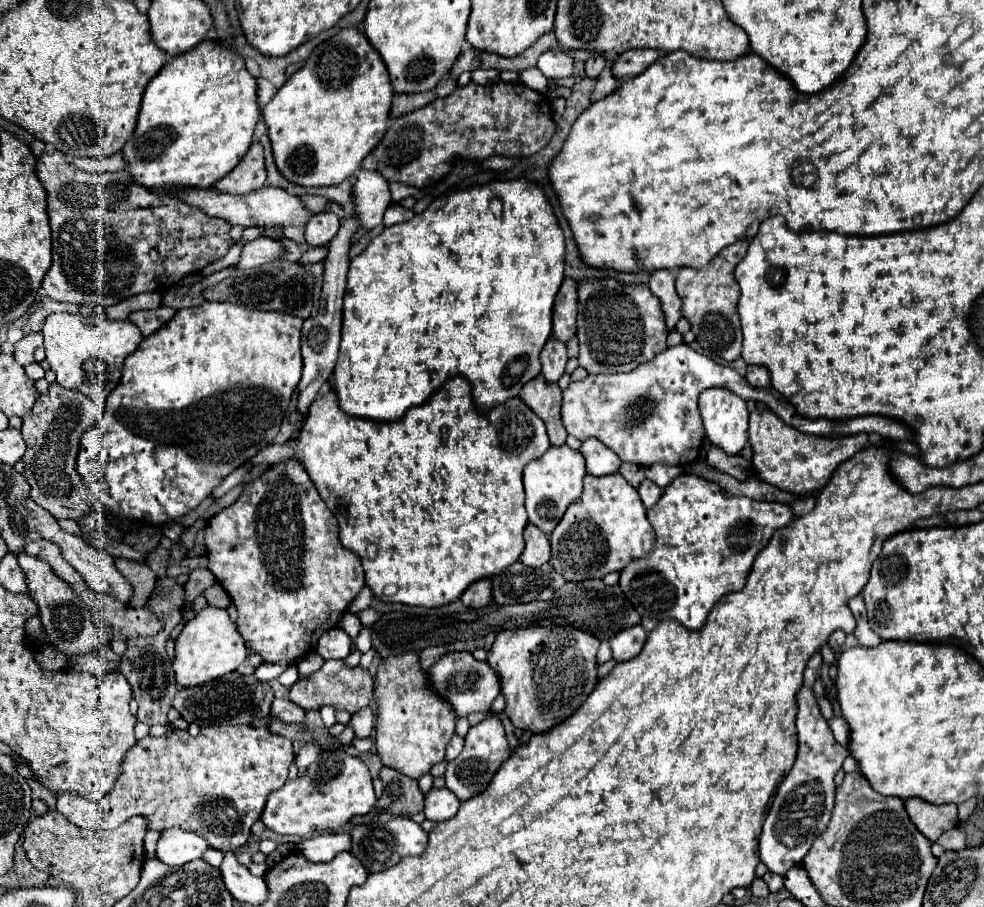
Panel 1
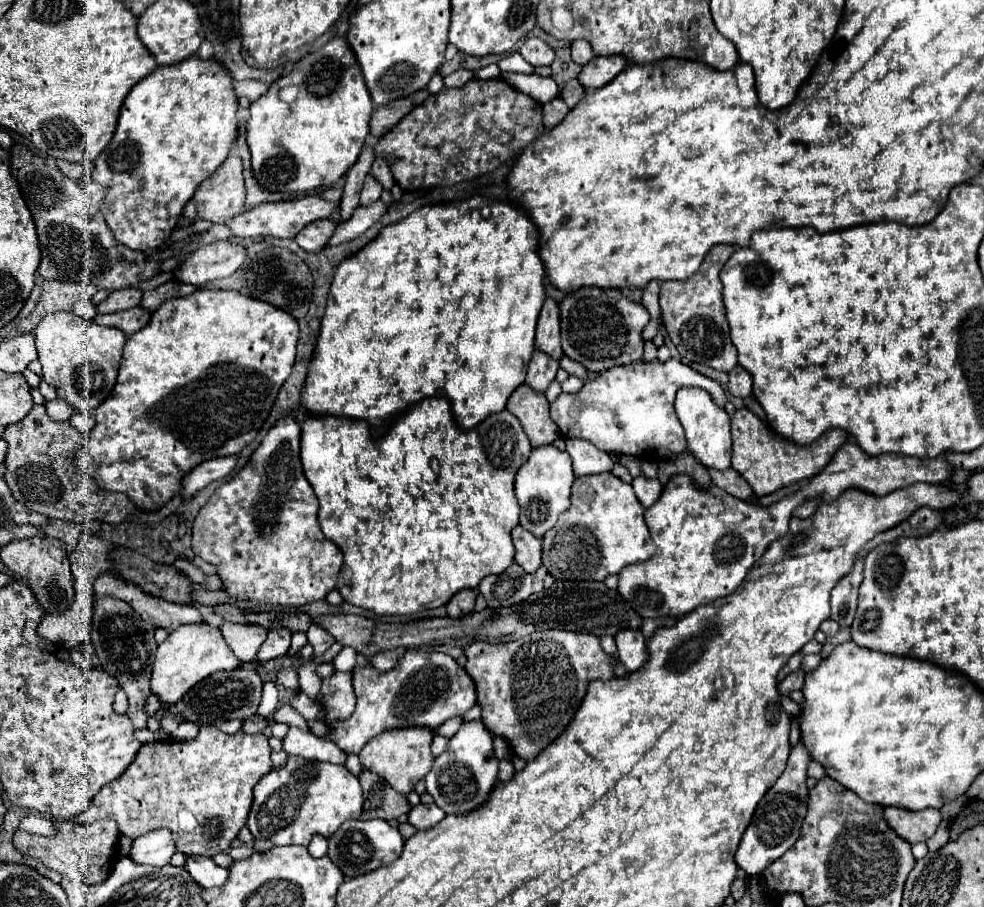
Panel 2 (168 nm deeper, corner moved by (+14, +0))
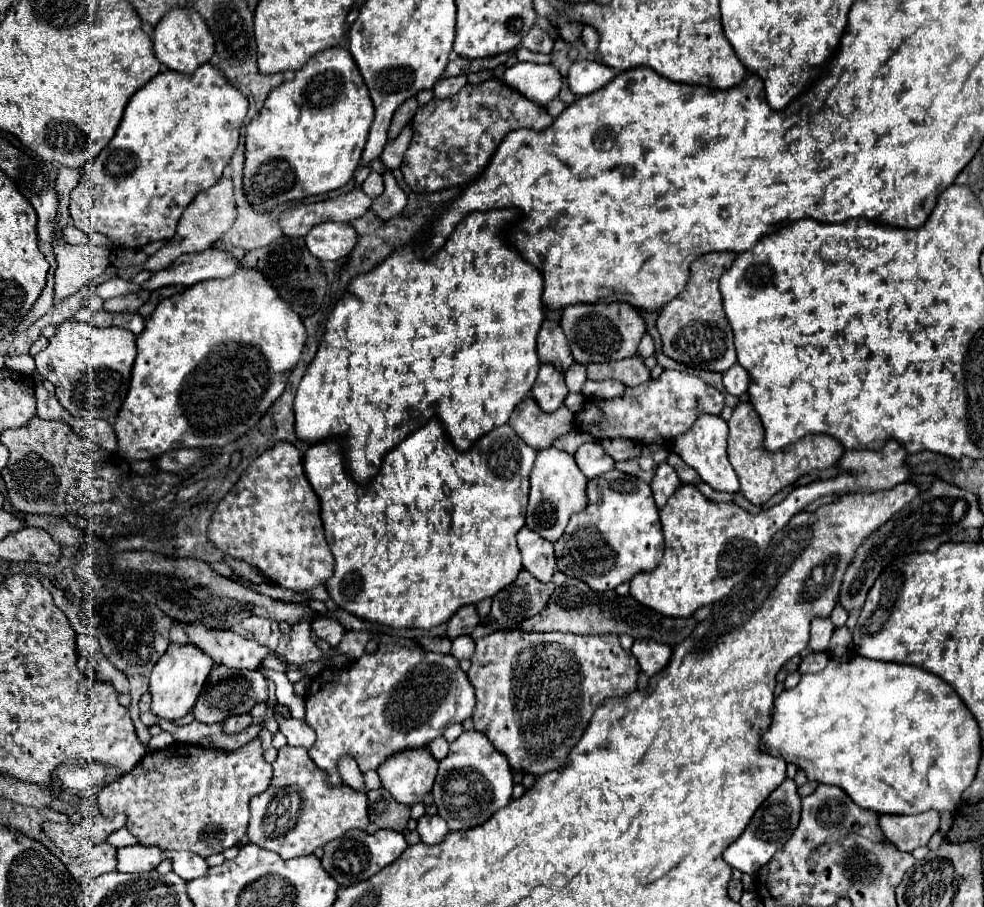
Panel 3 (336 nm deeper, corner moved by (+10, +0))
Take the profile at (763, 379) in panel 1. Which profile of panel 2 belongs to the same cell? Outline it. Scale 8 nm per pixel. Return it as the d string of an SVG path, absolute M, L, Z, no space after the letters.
M736 365L730 373L728 373L728 391L734 397L750 397L752 395L752 377L746 369L742 369L740 365Z

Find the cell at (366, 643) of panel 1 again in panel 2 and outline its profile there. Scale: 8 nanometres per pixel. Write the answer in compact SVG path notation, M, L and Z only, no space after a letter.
M342 647L342 651L332 659L332 665L334 665L334 671L350 673L354 669L354 665L356 665L356 653L354 653L354 649Z

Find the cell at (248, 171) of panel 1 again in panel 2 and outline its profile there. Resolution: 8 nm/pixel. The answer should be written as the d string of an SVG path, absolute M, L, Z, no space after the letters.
M230 155L206 181L202 181L188 205L184 207L182 217L188 221L206 219L210 223L226 223L236 217L244 209L244 177L242 177L242 159L238 155Z

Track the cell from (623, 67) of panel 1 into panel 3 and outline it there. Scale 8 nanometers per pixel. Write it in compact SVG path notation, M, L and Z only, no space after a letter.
M576 61L570 67L568 83L574 95L588 95L614 79L616 71L600 61Z

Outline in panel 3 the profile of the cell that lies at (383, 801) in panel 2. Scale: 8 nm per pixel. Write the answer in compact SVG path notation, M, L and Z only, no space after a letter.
M386 789L368 791L368 815L370 825L368 833L374 833L376 829L394 829L404 831L408 819L410 819L410 807L394 801Z

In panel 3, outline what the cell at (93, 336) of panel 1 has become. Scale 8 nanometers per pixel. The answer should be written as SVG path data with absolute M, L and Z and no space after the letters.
M64 321L36 359L36 371L52 381L60 405L80 419L112 421L122 407L130 385L130 369L136 357L134 335L120 327L94 327L80 321Z

